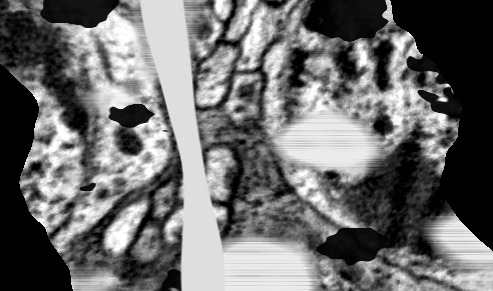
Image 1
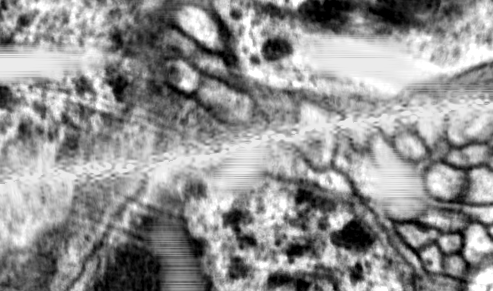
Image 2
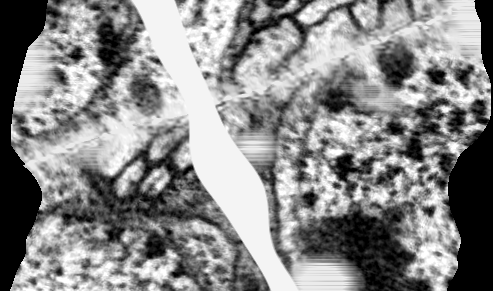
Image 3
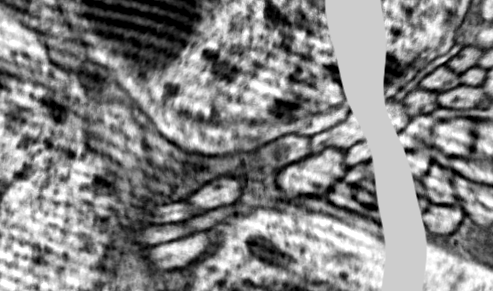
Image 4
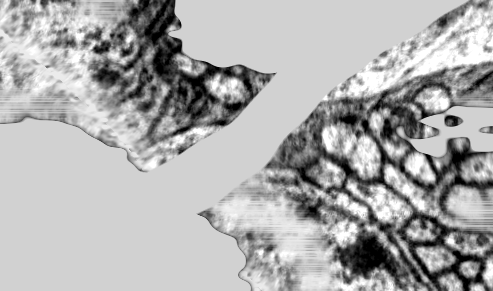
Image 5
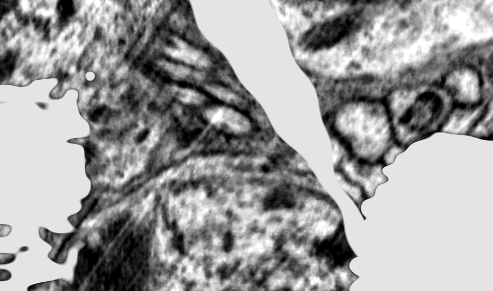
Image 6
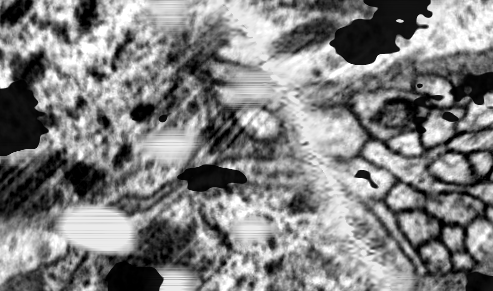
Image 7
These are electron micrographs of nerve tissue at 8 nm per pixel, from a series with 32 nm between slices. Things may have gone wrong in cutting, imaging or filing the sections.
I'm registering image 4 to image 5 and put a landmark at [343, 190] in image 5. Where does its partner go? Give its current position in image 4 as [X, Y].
[313, 134]

